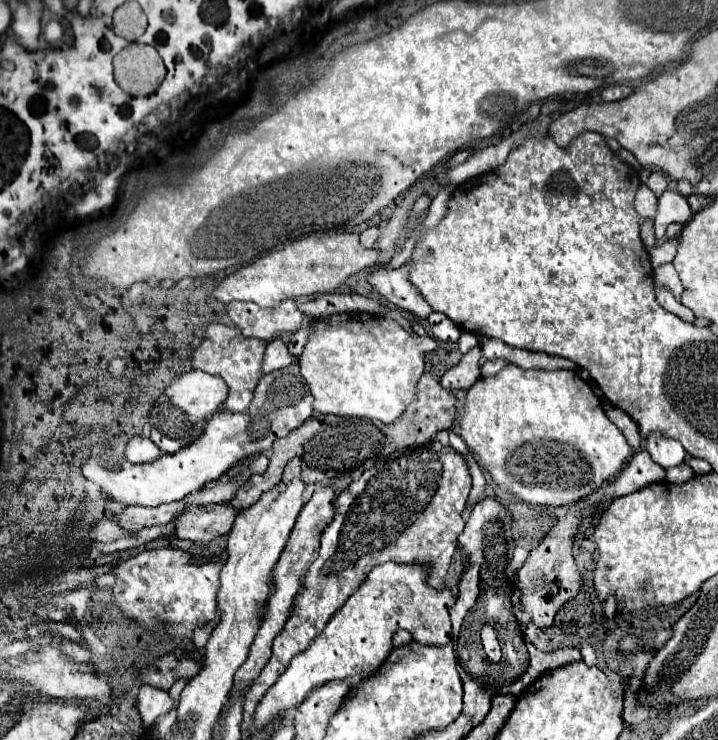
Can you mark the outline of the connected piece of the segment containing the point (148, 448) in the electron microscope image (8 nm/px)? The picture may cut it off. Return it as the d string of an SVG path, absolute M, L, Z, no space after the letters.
M135 436L127 442L127 448L125 448L125 458L131 460L131 462L145 462L145 460L155 460L159 458L161 450L149 440L149 438L143 438L143 436Z

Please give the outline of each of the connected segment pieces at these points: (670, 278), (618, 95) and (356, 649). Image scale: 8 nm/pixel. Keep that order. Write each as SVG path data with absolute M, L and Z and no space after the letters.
M673 264L657 266L657 268L653 270L653 282L655 282L655 286L665 286L667 290L671 290L671 294L673 294L677 300L681 298L683 286L681 286L681 280L679 280Z
M623 84L623 86L607 86L607 88L603 88L601 98L605 102L613 102L613 100L625 98L627 94L631 94L631 86L627 86L627 84Z
M385 562L375 566L361 588L333 614L325 630L313 640L313 644L297 654L289 668L279 676L277 684L269 688L255 712L255 724L267 724L273 716L285 710L297 708L311 688L331 682L347 680L361 672L373 674L383 660L391 654L391 638L397 628L411 632L413 640L427 646L443 646L451 640L449 608L455 598L449 590L435 590L427 586L423 566L403 566Z

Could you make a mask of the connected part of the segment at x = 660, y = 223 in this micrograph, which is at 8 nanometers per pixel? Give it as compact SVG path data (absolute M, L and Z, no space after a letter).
M667 188L661 196L659 196L659 210L655 216L655 236L663 238L665 236L665 228L671 222L679 222L685 224L691 218L691 208L685 200L685 196L681 196L677 190Z

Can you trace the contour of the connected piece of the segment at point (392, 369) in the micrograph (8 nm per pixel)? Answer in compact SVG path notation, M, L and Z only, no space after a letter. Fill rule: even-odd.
M335 314L307 320L309 338L299 356L299 370L315 402L313 410L347 418L367 418L391 424L415 400L417 382L425 370L425 354L440 343L430 336L409 334L393 318L371 314ZM351 336L359 336L351 344Z

